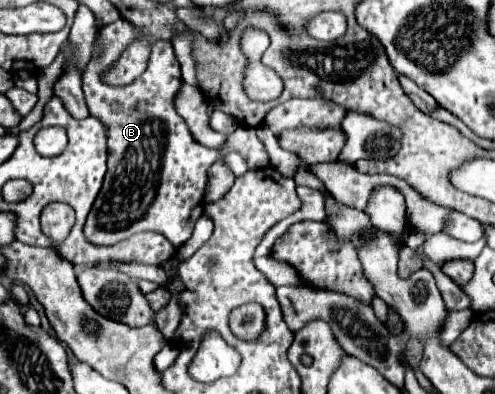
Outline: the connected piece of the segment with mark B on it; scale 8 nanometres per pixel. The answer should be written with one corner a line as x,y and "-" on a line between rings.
117,19
99,29
95,55
91,55
87,71
83,71
83,93
89,113
109,125
109,169
99,197
89,211
85,237
91,239
91,243
113,245
139,231
155,231
167,237
173,247
181,247
193,235
195,221
203,213
209,167
219,161
225,151
199,145
191,137
185,121
175,113
173,97
183,79
171,43
157,41
153,45
145,73
131,85
111,87
99,79
99,75
119,59
133,37
135,31
125,19

